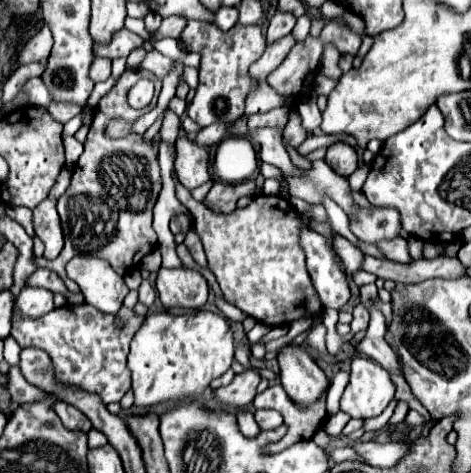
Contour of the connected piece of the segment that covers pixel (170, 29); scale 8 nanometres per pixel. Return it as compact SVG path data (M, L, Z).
M168 16L168 18L164 18L162 20L162 26L158 28L158 34L154 34L154 38L166 38L166 36L170 36L170 38L180 38L180 34L182 34L182 28L186 26L186 18L184 16Z

